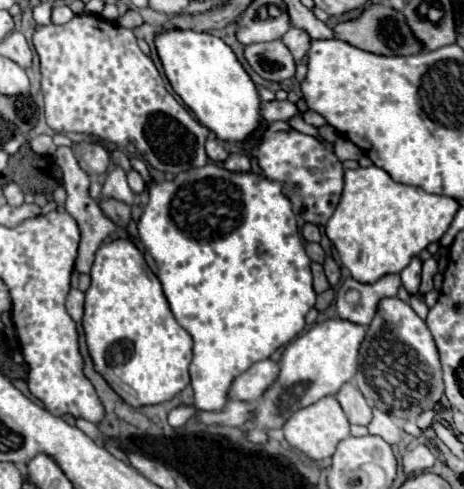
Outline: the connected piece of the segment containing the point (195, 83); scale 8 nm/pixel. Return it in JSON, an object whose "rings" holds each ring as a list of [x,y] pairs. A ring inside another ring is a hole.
{"rings":[[[166,30],[156,40],[166,78],[182,102],[222,142],[244,142],[260,124],[260,94],[252,78],[218,36],[192,30]]]}

